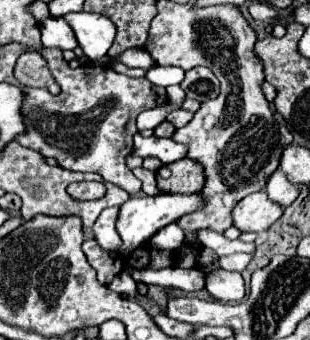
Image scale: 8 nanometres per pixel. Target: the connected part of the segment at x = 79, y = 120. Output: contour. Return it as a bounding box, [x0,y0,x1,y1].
[16,48,166,194]

